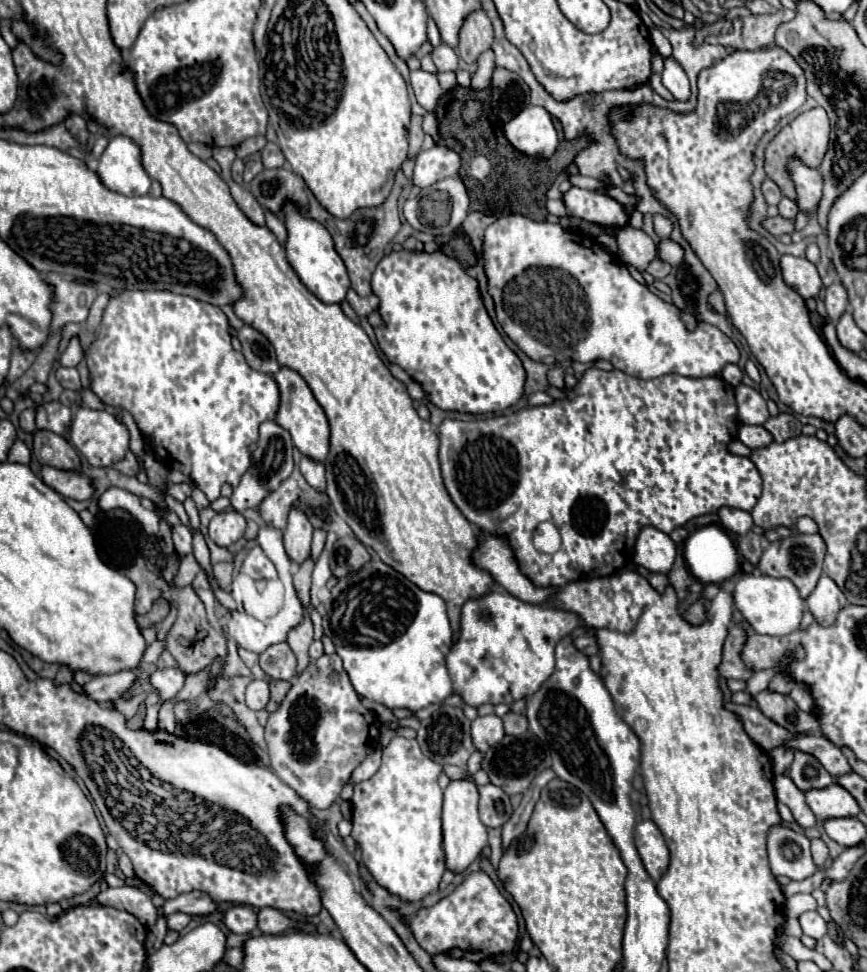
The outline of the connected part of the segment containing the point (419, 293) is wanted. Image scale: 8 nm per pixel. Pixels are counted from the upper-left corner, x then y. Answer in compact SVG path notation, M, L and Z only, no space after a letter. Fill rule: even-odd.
M391 252L373 272L371 286L381 300L379 312L385 322L385 328L375 328L381 350L387 354L389 362L399 364L421 384L435 406L467 414L487 414L505 410L521 400L525 390L525 368L493 326L479 296L477 282L465 274L457 260L443 252Z

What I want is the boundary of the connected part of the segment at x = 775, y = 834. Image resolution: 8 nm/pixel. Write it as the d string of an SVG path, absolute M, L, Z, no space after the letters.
M777 824L767 834L767 856L775 876L805 880L817 866L809 852L809 838L791 826Z

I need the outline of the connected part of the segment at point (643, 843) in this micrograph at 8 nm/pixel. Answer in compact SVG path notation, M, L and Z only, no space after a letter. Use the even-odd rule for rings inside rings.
M653 820L639 822L635 826L634 841L645 870L653 880L659 880L669 866L669 848L655 822Z

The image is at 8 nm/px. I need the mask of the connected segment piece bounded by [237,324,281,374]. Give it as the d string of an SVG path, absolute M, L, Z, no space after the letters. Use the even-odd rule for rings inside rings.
M245 324L237 332L237 338L243 344L243 350L241 350L243 356L245 356L247 364L253 370L259 370L259 372L265 372L265 374L279 372L281 366L279 366L279 362L275 358L275 350L273 350L271 342L261 332L257 332L255 328L251 328L249 324Z

